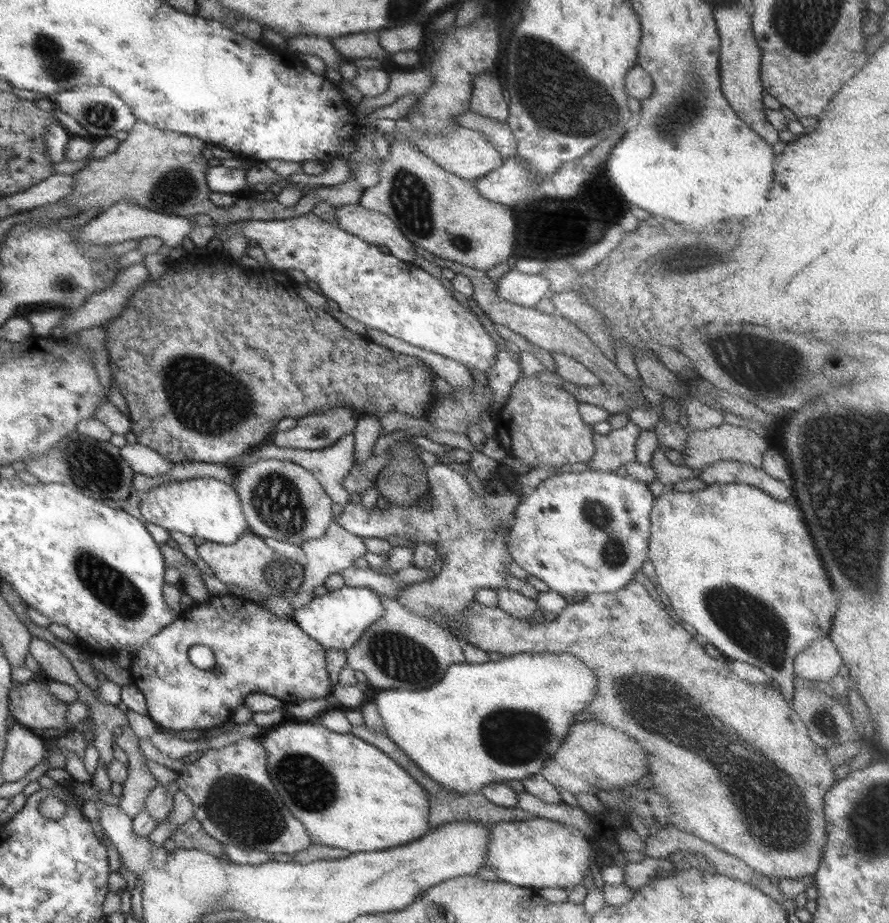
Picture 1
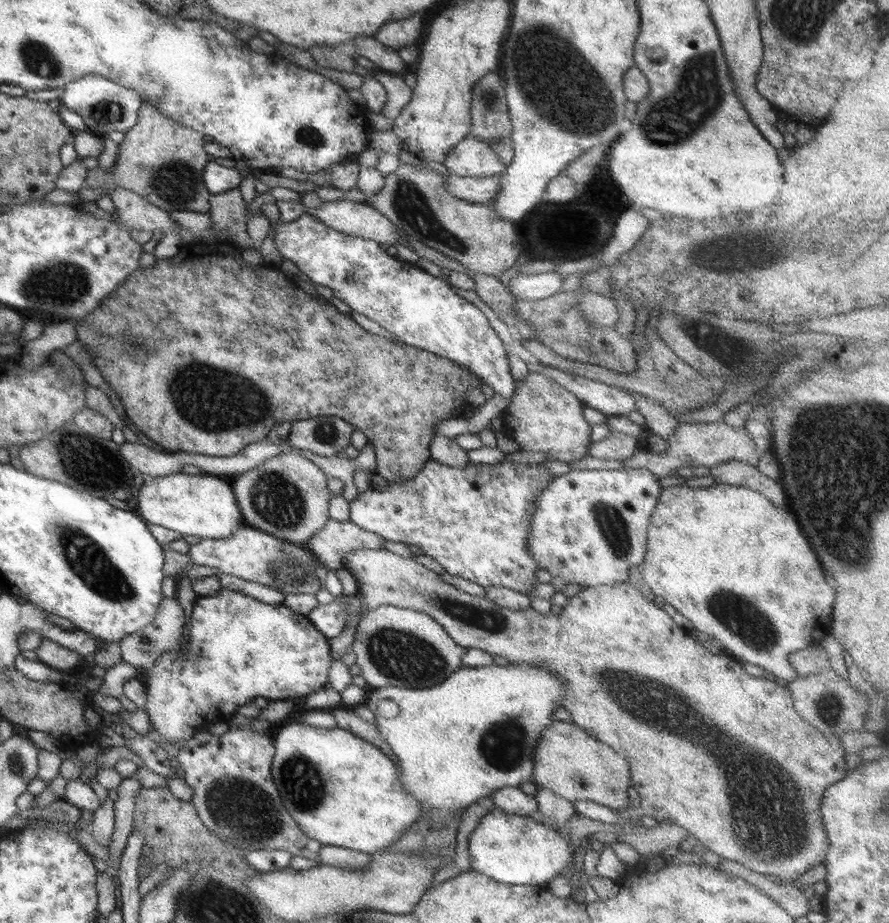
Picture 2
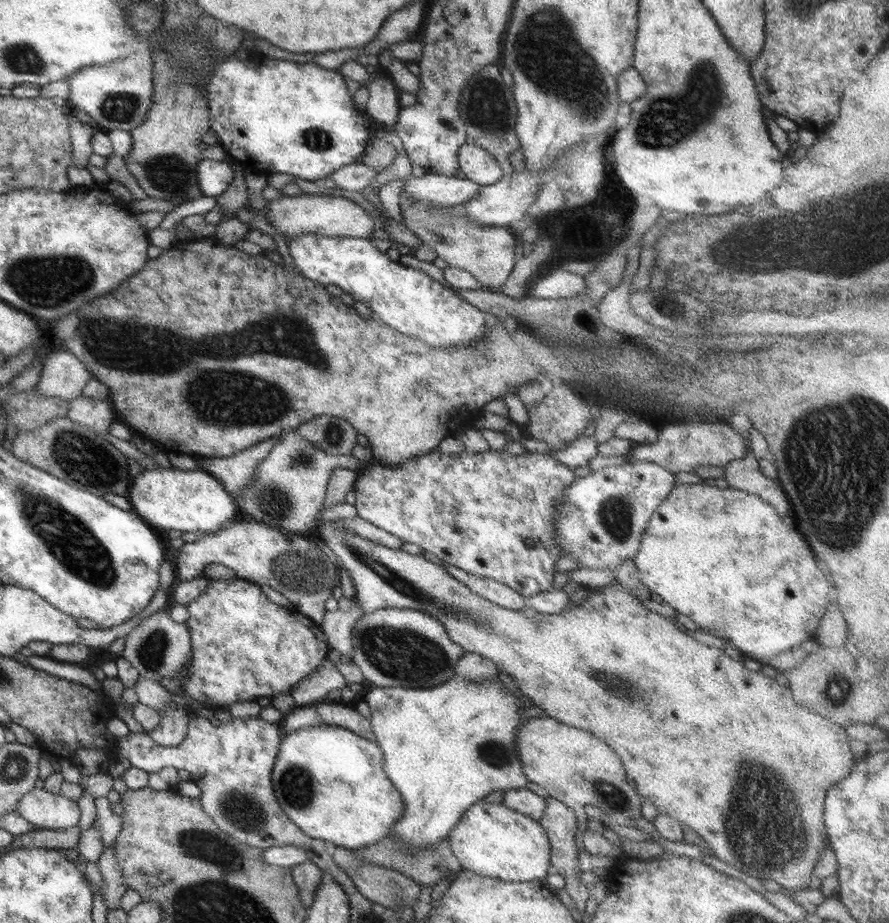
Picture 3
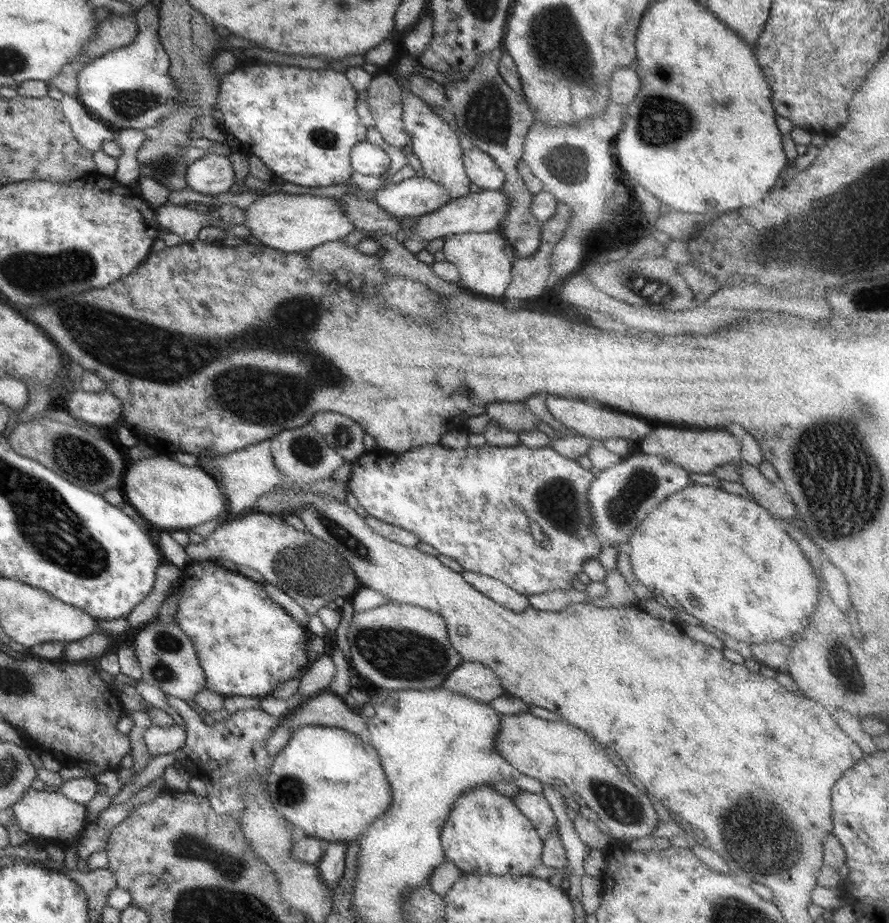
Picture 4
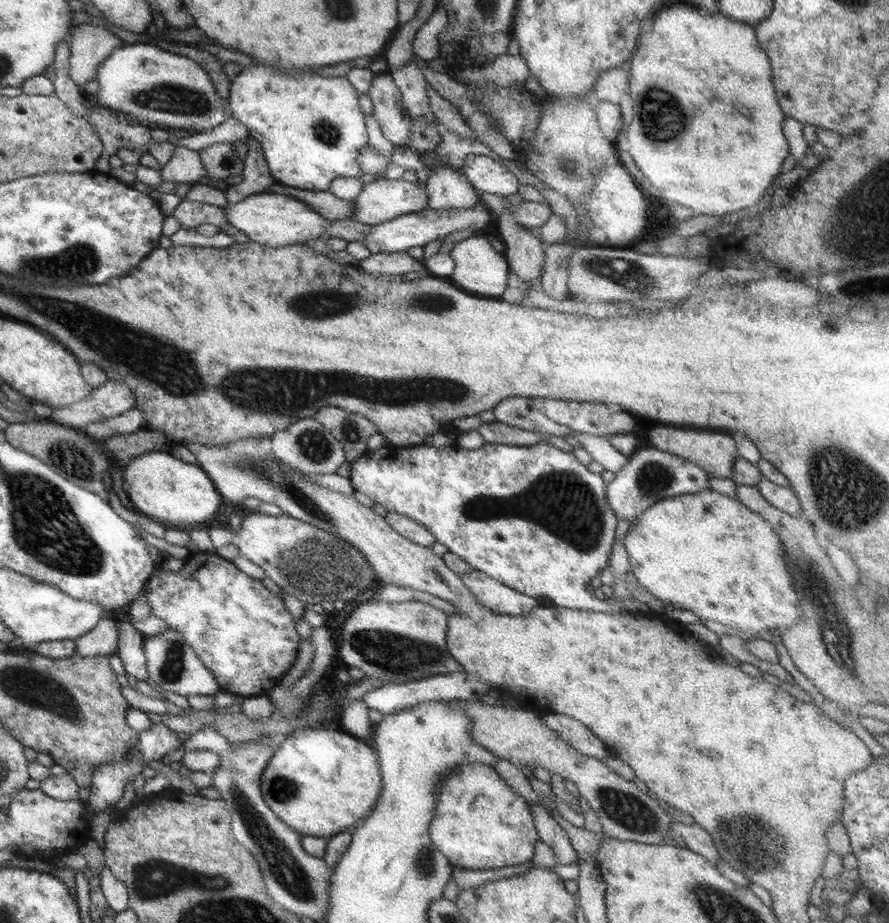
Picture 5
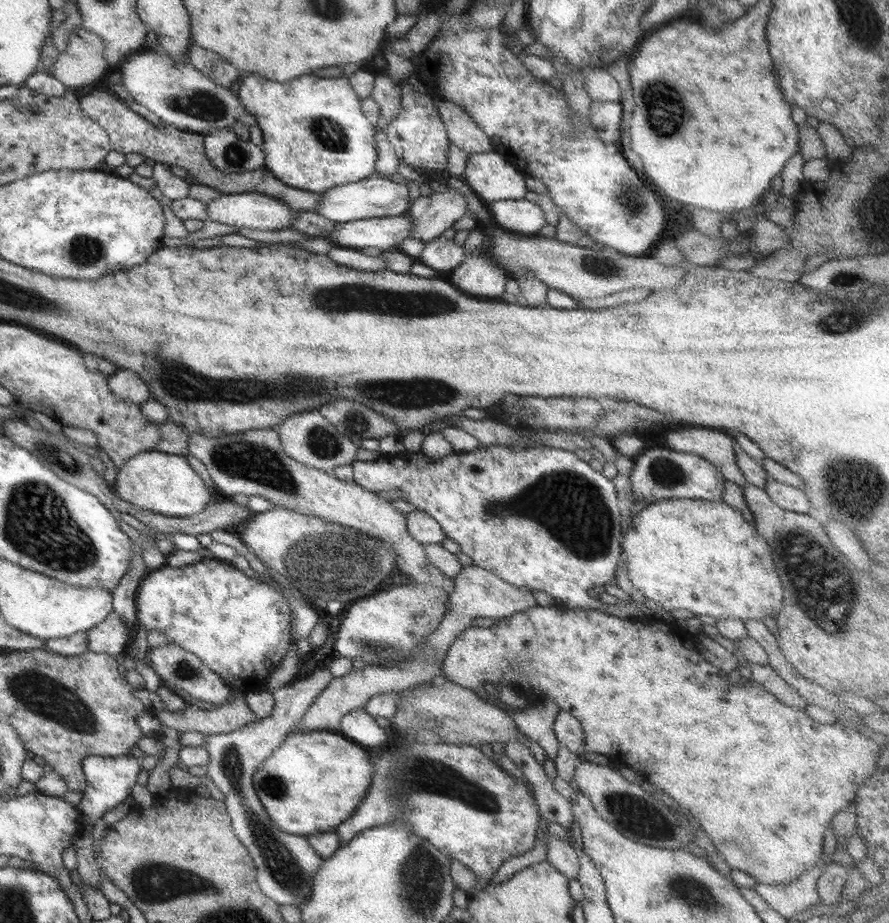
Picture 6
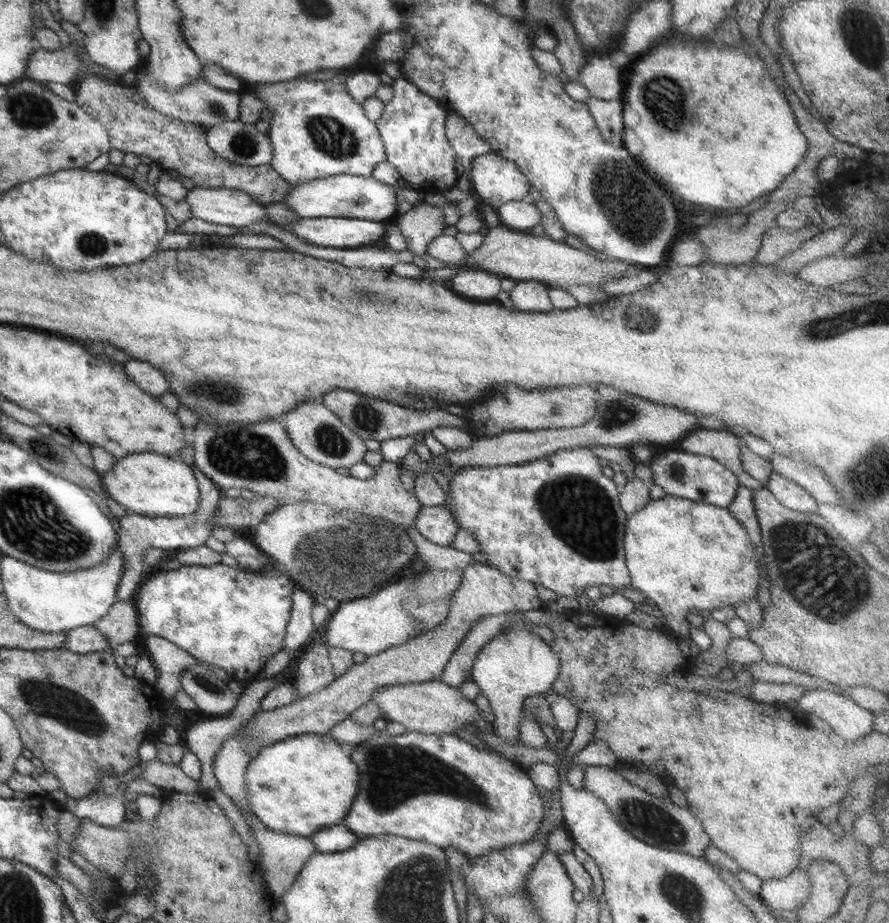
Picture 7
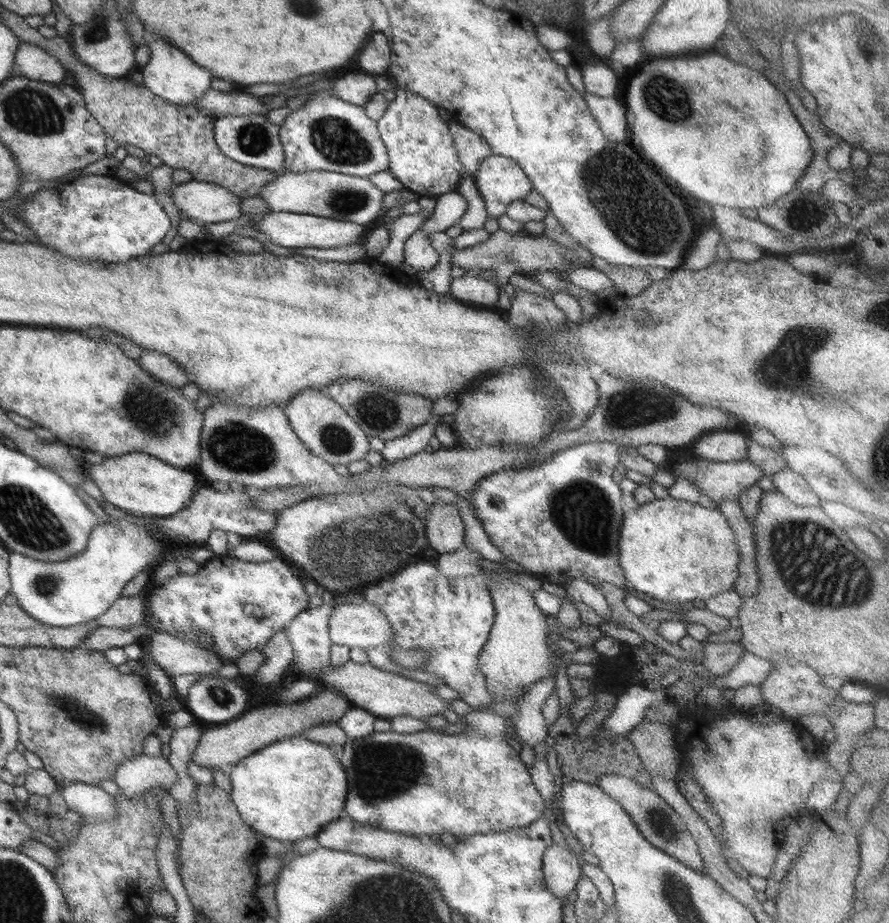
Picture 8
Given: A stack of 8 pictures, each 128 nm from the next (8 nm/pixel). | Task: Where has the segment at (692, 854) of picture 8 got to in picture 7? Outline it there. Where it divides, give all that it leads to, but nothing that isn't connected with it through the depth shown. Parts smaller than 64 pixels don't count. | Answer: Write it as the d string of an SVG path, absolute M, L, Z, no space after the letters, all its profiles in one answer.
M585 766L582 787L605 804L608 812L616 818L615 822L627 834L649 846L701 857L705 847L710 844L710 838L701 828L700 821L689 809L679 807L665 798L654 797L606 766Z

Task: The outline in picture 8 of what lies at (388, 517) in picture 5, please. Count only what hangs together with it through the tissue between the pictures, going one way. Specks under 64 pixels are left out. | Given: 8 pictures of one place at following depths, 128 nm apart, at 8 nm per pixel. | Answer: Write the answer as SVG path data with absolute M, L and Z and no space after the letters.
M440 501L428 505L423 525L426 541L437 553L451 553L463 545L463 525L455 505Z

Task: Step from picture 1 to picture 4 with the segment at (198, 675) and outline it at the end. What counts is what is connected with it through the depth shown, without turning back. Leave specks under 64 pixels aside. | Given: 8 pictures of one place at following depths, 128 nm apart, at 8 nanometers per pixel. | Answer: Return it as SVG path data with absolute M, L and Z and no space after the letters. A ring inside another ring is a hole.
M191 560L183 568L173 591L178 592L173 622L191 639L204 676L203 689L223 698L262 698L271 695L286 680L298 678L300 670L308 666L306 642L309 632L270 599L263 584L251 581L238 572L225 571L215 561ZM179 724L168 727L152 726L143 733L144 744L150 755L169 754L183 746L184 730Z

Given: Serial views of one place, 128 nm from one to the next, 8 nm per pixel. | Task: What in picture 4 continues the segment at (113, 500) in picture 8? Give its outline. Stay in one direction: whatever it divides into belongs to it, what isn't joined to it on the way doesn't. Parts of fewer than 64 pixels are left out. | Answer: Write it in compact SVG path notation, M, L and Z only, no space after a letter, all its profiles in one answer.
M160 452L135 462L127 461L126 465L121 494L149 526L168 531L188 531L193 526L210 522L227 510L221 486L198 466L183 466Z

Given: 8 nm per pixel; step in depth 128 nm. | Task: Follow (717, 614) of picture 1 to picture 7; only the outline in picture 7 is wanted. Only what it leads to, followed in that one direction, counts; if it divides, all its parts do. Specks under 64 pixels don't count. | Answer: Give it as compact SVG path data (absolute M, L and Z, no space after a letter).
M665 496L660 500L649 501L641 510L630 514L626 519L626 527L624 530L624 564L630 576L630 584L634 586L645 597L649 598L655 604L656 610L654 613L663 615L662 620L674 632L678 639L688 637L688 624L685 619L685 612L693 609L713 610L722 606L735 606L740 602L748 602L757 596L757 588L759 588L759 580L761 580L761 572L759 572L759 562L755 556L756 548L753 543L746 537L747 533L741 526L741 523L728 511L727 508L716 507L704 502L693 502L677 497Z

